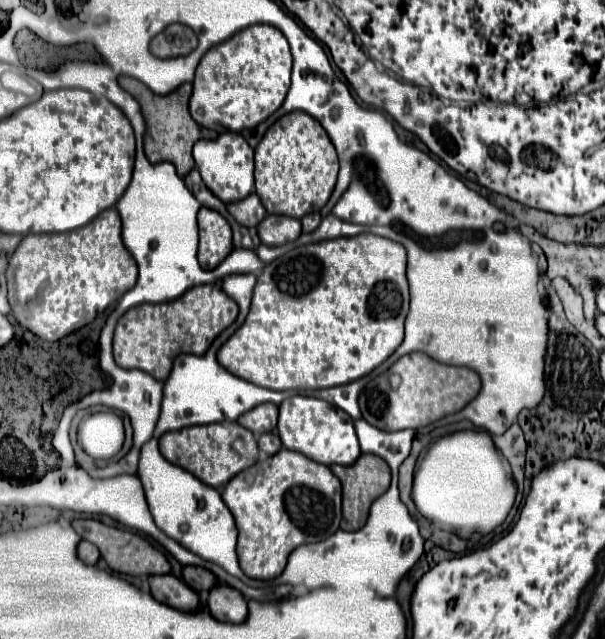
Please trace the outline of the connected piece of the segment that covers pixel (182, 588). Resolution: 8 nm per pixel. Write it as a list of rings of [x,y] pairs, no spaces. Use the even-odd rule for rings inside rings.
[[[166,573],[166,575],[150,575],[148,577],[148,587],[150,587],[150,593],[170,605],[170,607],[176,607],[180,611],[196,611],[198,607],[202,607],[198,595],[186,587],[186,583],[178,581],[178,577]]]

